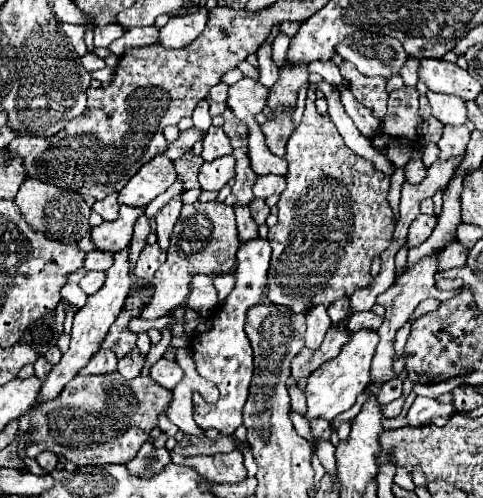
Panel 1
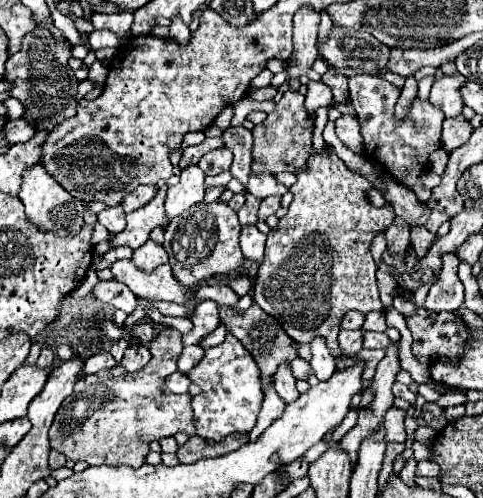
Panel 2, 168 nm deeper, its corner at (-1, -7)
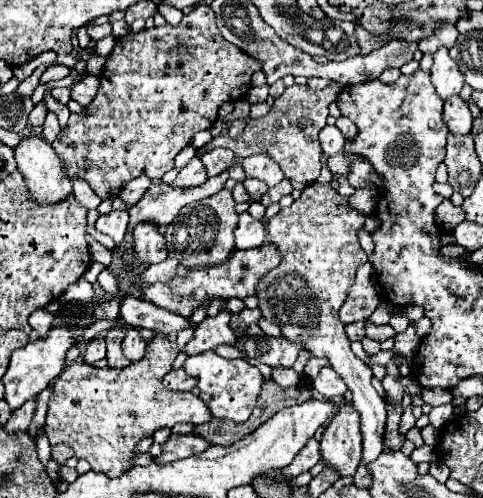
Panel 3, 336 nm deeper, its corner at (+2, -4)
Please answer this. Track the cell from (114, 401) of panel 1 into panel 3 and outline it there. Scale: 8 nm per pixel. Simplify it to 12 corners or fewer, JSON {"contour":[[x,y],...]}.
{"contour":[[176,336],[146,360],[76,360],[52,382],[44,432],[118,478],[134,446],[210,408],[162,376]]}

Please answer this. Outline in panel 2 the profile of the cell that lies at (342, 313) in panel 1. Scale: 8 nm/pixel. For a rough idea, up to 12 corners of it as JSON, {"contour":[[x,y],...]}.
{"contour":[[347,311],[341,329],[361,329],[365,315]]}

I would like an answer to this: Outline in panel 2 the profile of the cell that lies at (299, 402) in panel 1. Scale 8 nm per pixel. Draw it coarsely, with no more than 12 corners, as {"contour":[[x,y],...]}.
{"contour":[[291,367],[275,373],[275,391],[285,403],[299,399]]}

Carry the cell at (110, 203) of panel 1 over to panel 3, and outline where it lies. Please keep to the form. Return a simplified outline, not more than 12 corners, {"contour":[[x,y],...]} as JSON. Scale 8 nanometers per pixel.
{"contour":[[112,210],[96,220],[96,230],[122,242],[128,212]]}

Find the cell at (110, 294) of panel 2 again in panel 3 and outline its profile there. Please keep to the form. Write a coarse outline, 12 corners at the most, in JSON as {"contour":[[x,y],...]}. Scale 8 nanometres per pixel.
{"contour":[[134,296],[122,300],[120,318],[134,328],[176,334],[196,328]]}

